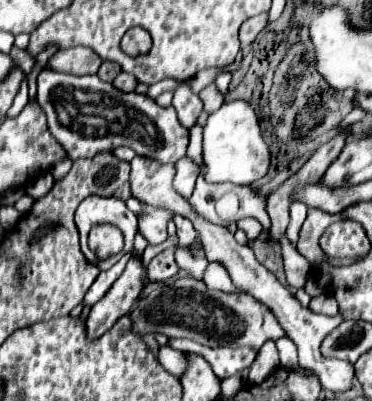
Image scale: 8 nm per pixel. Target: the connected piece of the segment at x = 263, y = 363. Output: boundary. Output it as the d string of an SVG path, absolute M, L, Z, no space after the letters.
M266 341L260 351L256 353L256 359L252 361L252 365L248 367L248 383L260 383L264 381L268 375L272 375L276 369L280 367L278 361L278 349L274 345L274 341Z

